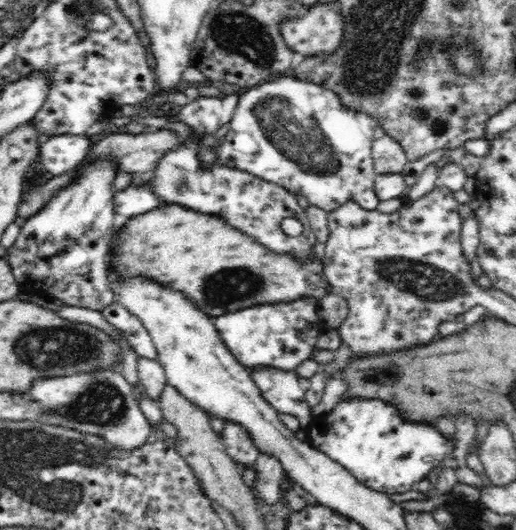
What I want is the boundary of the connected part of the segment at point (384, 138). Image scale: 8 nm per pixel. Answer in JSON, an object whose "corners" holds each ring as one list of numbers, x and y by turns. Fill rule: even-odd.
{"corners":[[383,133,372,141,372,157,378,175,401,173,409,161,402,145]]}

